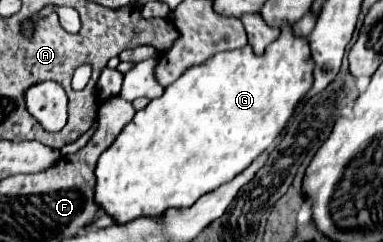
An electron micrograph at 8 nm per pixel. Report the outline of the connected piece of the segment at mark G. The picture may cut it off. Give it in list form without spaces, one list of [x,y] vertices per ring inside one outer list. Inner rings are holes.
[[[285,23],[281,27],[281,35],[265,49],[263,55],[255,55],[253,47],[251,45],[245,45],[241,49],[233,49],[233,51],[221,51],[221,53],[215,53],[213,57],[209,57],[205,63],[201,65],[193,65],[189,69],[185,69],[185,73],[175,81],[171,83],[169,87],[165,87],[163,95],[157,97],[157,99],[151,99],[151,103],[137,111],[133,121],[129,125],[125,125],[125,129],[119,133],[119,137],[113,141],[113,145],[99,157],[97,161],[97,187],[95,187],[95,197],[97,197],[97,203],[101,205],[101,209],[109,215],[113,215],[117,219],[117,223],[127,223],[127,221],[133,221],[137,217],[143,217],[143,215],[161,215],[165,209],[169,207],[189,207],[193,205],[201,195],[221,187],[223,183],[231,181],[233,177],[237,177],[241,171],[245,171],[263,151],[267,151],[277,137],[281,137],[281,133],[285,131],[285,125],[289,123],[289,119],[293,117],[295,109],[299,107],[299,103],[303,101],[303,97],[309,93],[309,89],[313,87],[313,57],[309,55],[311,49],[309,49],[309,41],[307,37],[303,35],[295,35],[293,31],[293,25],[291,23]]]

